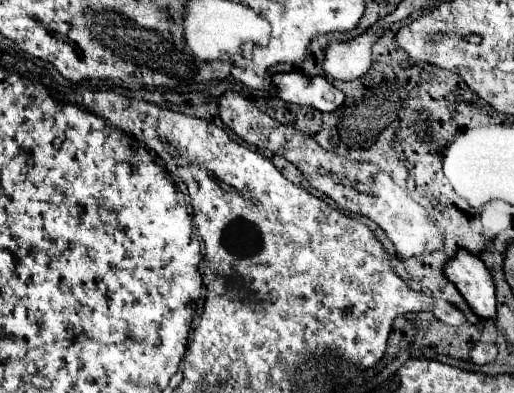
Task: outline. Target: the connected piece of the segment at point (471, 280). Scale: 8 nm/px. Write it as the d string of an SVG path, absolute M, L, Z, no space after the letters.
M458 251L444 267L444 273L478 317L496 319L496 287L486 265L476 255Z

